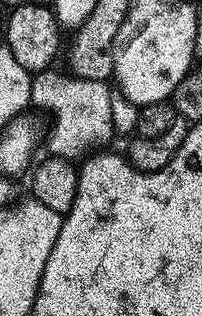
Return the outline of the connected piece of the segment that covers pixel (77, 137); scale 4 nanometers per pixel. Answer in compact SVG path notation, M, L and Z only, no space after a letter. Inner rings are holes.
M54 69L34 73L30 88L30 105L53 112L53 128L47 136L47 151L52 157L67 152L79 152L89 144L103 142L114 135L112 126L113 90L106 81L81 79L76 76L69 80L57 80Z

